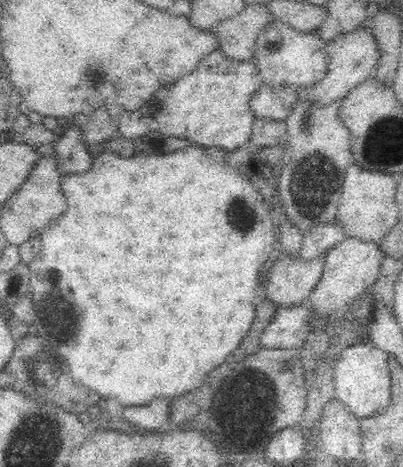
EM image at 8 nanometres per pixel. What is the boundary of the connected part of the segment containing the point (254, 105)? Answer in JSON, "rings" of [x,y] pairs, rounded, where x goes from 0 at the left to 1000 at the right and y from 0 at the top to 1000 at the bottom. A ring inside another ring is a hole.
{"rings":[[[650,180],[610,210],[610,233],[625,257],[697,257],[722,242],[730,191],[667,191]]]}

